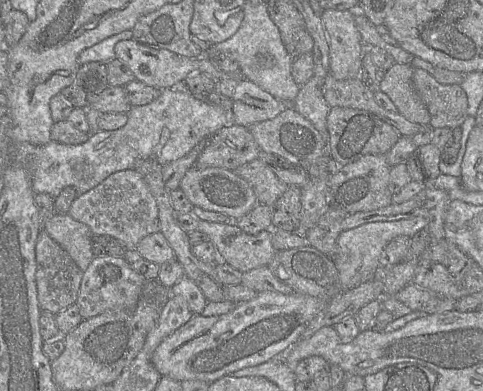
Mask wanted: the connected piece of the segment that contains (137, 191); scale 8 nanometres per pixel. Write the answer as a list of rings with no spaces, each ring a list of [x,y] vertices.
[[[134,169],[115,172],[94,188],[76,197],[68,214],[86,224],[93,235],[108,235],[126,248],[135,248],[147,235],[160,231],[158,206],[142,175]]]

